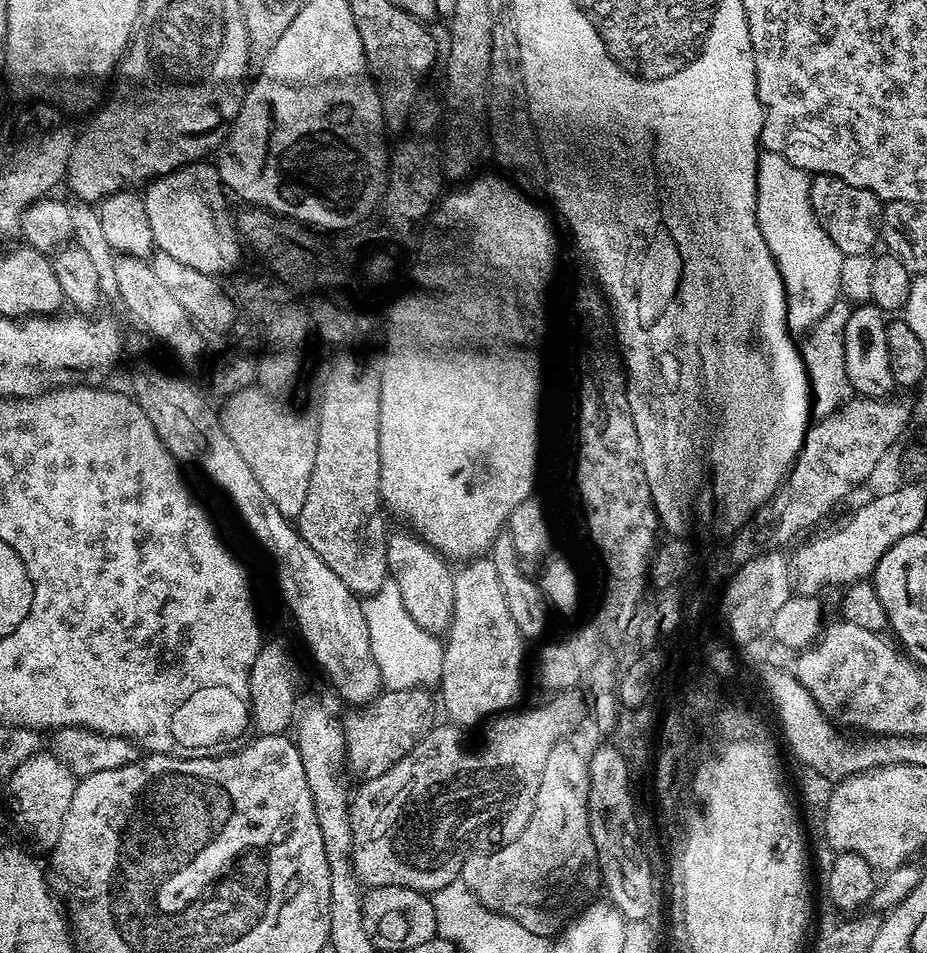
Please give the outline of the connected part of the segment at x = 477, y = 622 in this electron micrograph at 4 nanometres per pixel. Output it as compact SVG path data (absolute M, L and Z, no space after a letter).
M473 558L457 568L460 569L455 569L452 577L452 618L442 640L444 653L438 691L444 699L444 712L448 715L445 717L457 726L464 726L471 716L492 718L521 703L520 671L524 668L526 638L518 626L514 626L514 618L510 618L510 609L506 607L506 598L502 598L502 586L498 586L491 559Z

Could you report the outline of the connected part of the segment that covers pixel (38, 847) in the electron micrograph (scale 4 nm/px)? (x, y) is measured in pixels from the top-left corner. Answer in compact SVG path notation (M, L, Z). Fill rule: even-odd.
M38 750L22 766L18 766L6 777L8 784L8 820L12 828L36 852L51 853L58 842L66 810L70 810L70 798L78 777L65 766L51 751Z

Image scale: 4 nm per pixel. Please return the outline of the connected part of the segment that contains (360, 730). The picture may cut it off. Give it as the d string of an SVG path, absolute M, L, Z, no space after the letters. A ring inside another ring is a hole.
M427 687L384 690L366 704L353 707L342 716L346 741L346 764L363 774L384 771L409 752L428 731L432 716L432 696Z

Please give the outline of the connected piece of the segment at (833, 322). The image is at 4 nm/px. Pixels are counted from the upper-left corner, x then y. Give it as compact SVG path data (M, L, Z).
M836 300L834 306L813 328L808 329L798 344L800 356L808 371L808 383L812 386L812 411L820 418L834 414L843 404L848 403L854 392L844 365L844 331L854 309L846 300Z

